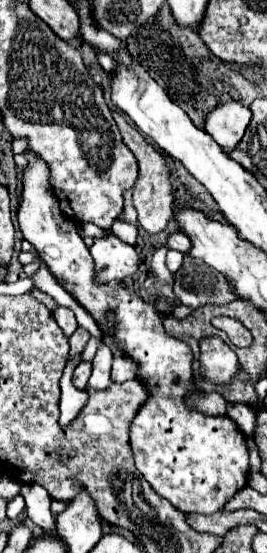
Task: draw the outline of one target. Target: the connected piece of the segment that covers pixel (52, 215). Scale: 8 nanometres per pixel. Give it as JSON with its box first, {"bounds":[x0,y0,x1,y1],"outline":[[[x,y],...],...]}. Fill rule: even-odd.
{"bounds":[18,153,250,513],"outline":[[[26,153],[28,167],[22,177],[22,203],[18,207],[18,225],[28,243],[36,249],[40,259],[48,265],[52,275],[62,283],[62,287],[90,313],[90,317],[104,331],[104,323],[110,313],[114,313],[114,327],[110,337],[122,349],[122,357],[132,359],[138,365],[138,379],[146,385],[148,399],[140,405],[138,413],[130,423],[130,447],[134,453],[136,469],[150,483],[150,487],[164,499],[168,499],[182,513],[216,513],[220,511],[228,499],[232,499],[246,483],[250,473],[248,463],[248,445],[244,441],[244,433],[228,415],[206,415],[196,411],[186,403],[186,395],[190,391],[198,391],[192,375],[192,349],[180,339],[168,337],[162,327],[162,317],[156,313],[152,305],[142,301],[134,289],[130,289],[124,281],[108,281],[98,283],[94,273],[94,259],[84,245],[82,237],[74,221],[70,221],[58,205],[54,191],[48,181],[48,169],[44,161],[38,161],[34,153]]]}

